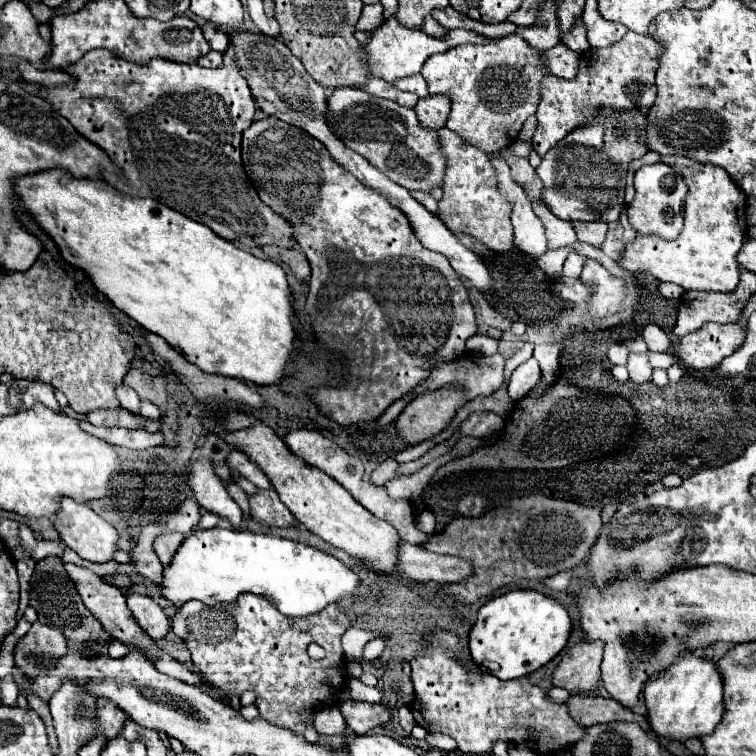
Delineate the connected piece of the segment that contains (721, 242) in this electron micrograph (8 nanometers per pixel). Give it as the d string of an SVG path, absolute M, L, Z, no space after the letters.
M661 158L663 162L677 168L677 172L687 180L689 194L687 194L687 206L685 206L685 226L675 240L663 240L659 236L641 236L637 234L633 240L625 244L625 250L621 254L621 260L617 262L621 268L627 268L631 272L649 272L661 282L673 282L679 284L685 290L709 290L709 292L731 292L737 288L739 282L739 264L737 264L737 252L741 250L741 244L747 234L747 216L745 216L745 194L731 182L729 174L711 164L699 164L689 158Z

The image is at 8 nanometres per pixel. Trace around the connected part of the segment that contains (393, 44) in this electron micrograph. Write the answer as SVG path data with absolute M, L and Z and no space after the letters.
M389 18L381 28L377 28L371 38L361 44L361 50L365 52L365 58L367 58L367 66L369 66L369 72L377 78L383 78L387 82L393 82L395 78L403 78L403 76L413 76L421 70L423 62L431 56L431 54L437 54L437 52L443 52L443 50L449 50L453 46L459 46L459 44L467 44L467 42L491 42L487 40L485 36L481 34L473 34L469 30L449 30L447 38L445 40L437 40L437 38L431 38L419 30L409 30L405 26L401 26L399 22L395 22L395 18Z

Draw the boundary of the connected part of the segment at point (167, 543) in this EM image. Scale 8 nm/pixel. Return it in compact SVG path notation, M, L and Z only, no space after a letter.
M171 532L171 534L165 534L165 536L159 536L155 542L153 542L153 548L155 548L155 554L159 556L163 568L167 568L175 556L175 552L179 550L179 546L183 544L185 536L179 534L179 532Z

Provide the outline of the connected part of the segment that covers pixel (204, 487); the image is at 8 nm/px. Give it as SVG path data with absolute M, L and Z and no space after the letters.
M199 460L189 472L189 486L195 494L199 506L207 512L217 514L219 518L227 518L233 528L237 528L243 520L243 512L237 502L227 494L223 482L213 472L211 460Z

